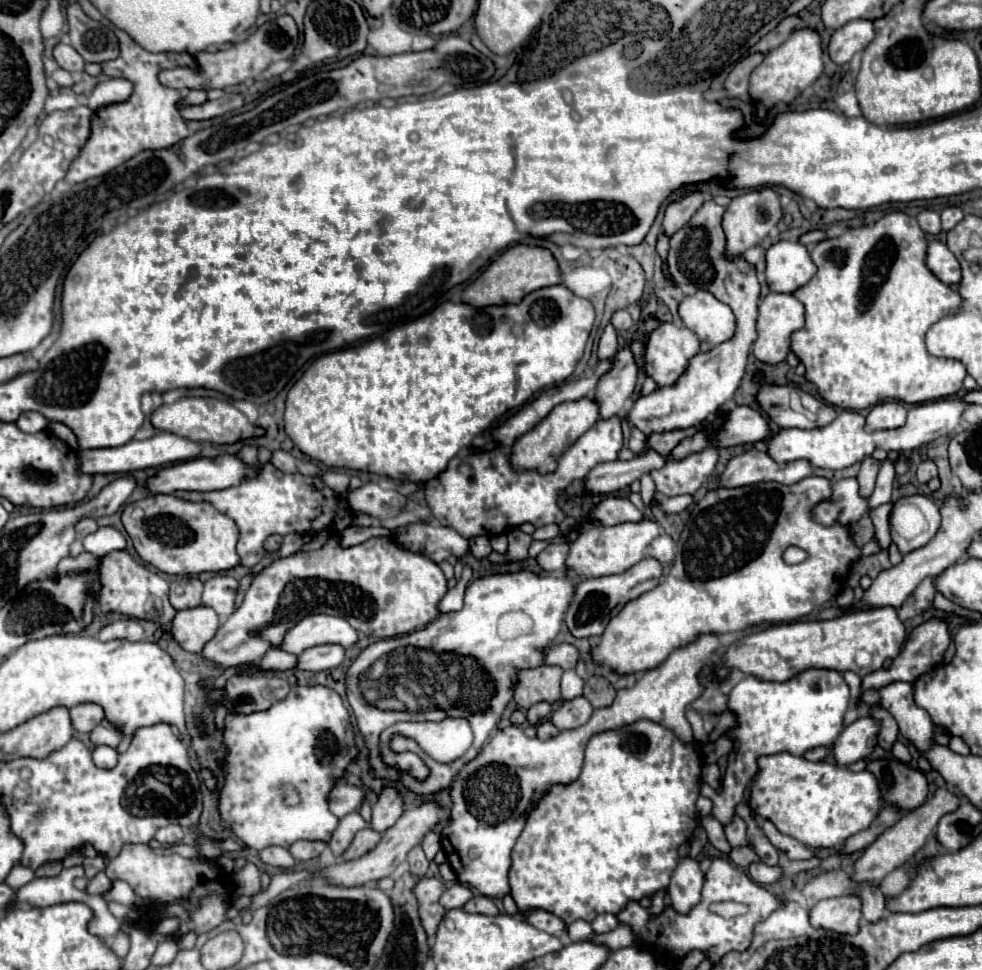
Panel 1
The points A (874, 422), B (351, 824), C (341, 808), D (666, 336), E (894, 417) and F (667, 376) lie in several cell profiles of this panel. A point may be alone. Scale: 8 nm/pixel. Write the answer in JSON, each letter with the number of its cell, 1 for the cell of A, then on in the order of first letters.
{"A":1,"B":2,"C":3,"D":4,"E":1,"F":4}

